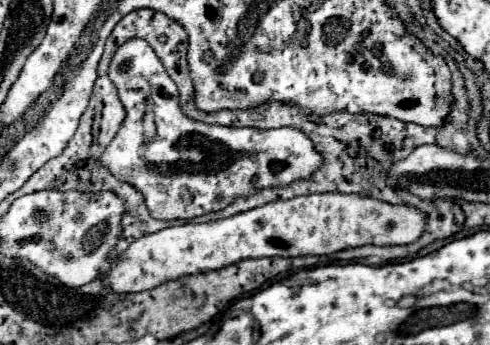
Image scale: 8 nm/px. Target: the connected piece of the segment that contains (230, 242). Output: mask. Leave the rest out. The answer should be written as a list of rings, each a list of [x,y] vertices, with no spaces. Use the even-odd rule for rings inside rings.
[[[323,193],[323,195],[305,195],[289,201],[275,201],[263,207],[237,213],[229,219],[219,219],[211,223],[185,223],[179,227],[169,227],[151,235],[145,235],[131,243],[125,257],[103,277],[103,283],[115,293],[137,293],[153,289],[161,283],[175,281],[185,275],[217,271],[227,265],[235,265],[245,259],[261,257],[299,257],[299,255],[333,255],[337,251],[361,245],[405,245],[421,237],[425,229],[425,215],[417,209],[405,211],[405,205],[389,205],[371,197],[343,195],[343,193]]]

